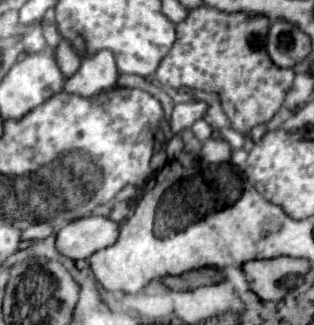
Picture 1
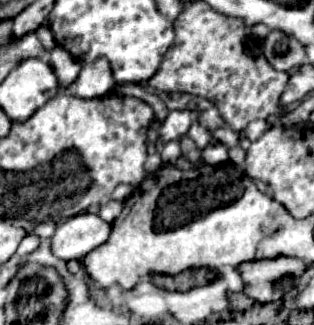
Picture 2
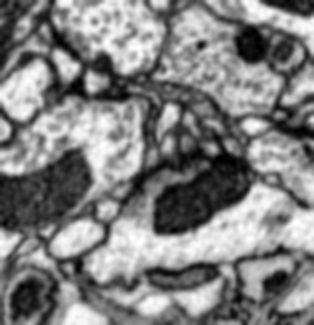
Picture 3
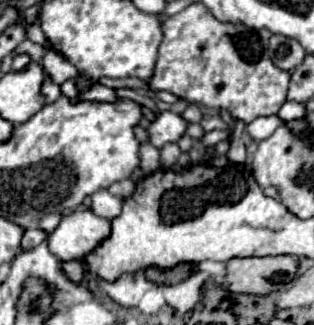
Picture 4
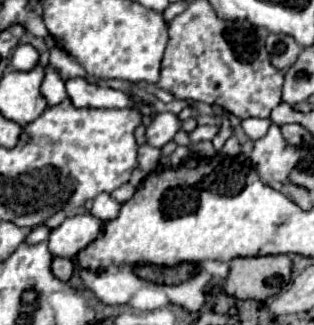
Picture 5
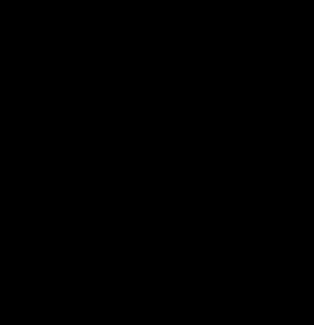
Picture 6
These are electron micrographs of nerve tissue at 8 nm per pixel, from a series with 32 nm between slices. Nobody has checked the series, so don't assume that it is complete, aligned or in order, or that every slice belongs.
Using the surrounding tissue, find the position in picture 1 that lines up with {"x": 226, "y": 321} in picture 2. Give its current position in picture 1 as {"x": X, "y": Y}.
{"x": 228, "y": 318}

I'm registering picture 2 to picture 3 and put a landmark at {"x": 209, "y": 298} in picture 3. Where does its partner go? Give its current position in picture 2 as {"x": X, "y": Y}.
{"x": 204, "y": 301}

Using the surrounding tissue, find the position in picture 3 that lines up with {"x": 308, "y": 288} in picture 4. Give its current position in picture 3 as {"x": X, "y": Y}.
{"x": 297, "y": 295}

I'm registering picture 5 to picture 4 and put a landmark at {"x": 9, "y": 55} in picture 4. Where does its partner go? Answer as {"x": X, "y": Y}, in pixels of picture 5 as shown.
{"x": 12, "y": 51}

